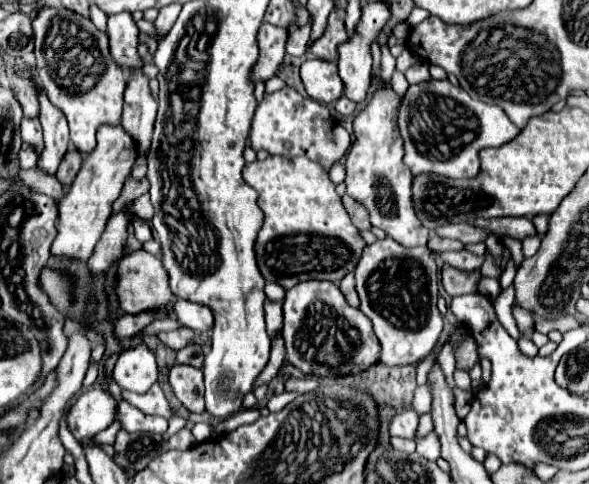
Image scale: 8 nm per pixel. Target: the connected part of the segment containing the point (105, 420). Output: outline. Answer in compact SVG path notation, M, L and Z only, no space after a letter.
M102 388L82 392L78 402L68 412L68 428L80 438L94 438L98 432L106 430L116 418L118 400Z

